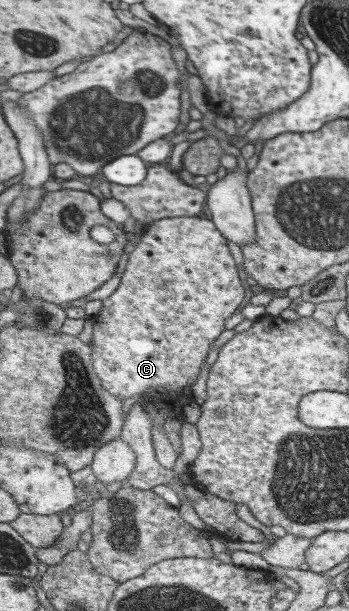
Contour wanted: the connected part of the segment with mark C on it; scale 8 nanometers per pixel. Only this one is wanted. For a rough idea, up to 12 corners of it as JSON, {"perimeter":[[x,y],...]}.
{"perimeter":[[210,219],[155,220],[94,321],[112,395],[202,373],[246,299]]}

